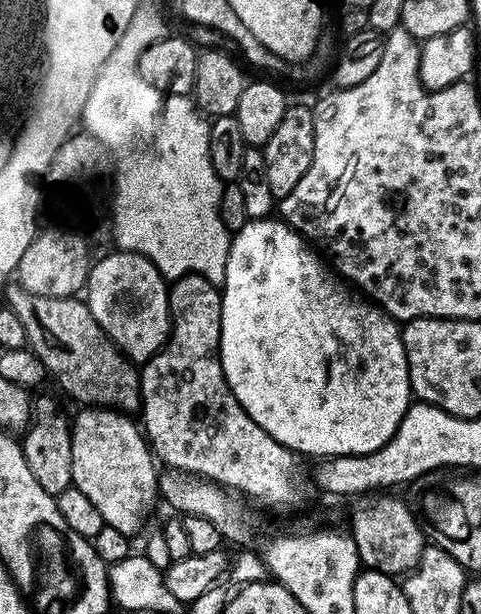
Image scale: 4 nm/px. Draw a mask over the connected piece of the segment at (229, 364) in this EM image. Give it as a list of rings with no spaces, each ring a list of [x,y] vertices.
[[[249,219],[241,230],[233,233],[230,241],[230,257],[226,263],[226,279],[224,287],[221,289],[222,365],[224,366],[224,374],[228,378],[228,386],[232,390],[232,394],[236,394],[240,406],[244,406],[246,413],[269,436],[276,438],[276,442],[280,442],[291,452],[301,454],[303,457],[305,457],[304,455],[314,456],[313,458],[366,456],[369,452],[380,450],[390,441],[392,434],[396,434],[404,414],[410,409],[412,403],[408,362],[406,361],[406,351],[402,345],[402,333],[399,325],[393,316],[387,316],[381,308],[367,302],[361,295],[355,294],[351,285],[307,243],[300,233],[295,232],[286,223],[285,219],[274,219]]]

